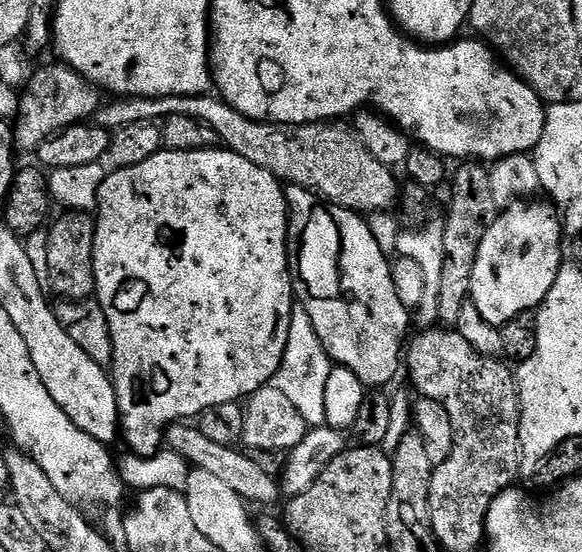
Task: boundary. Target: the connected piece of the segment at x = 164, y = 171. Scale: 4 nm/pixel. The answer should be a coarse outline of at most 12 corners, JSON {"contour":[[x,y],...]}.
{"contour":[[227,148],[101,184],[119,433],[276,377],[286,190]]}

